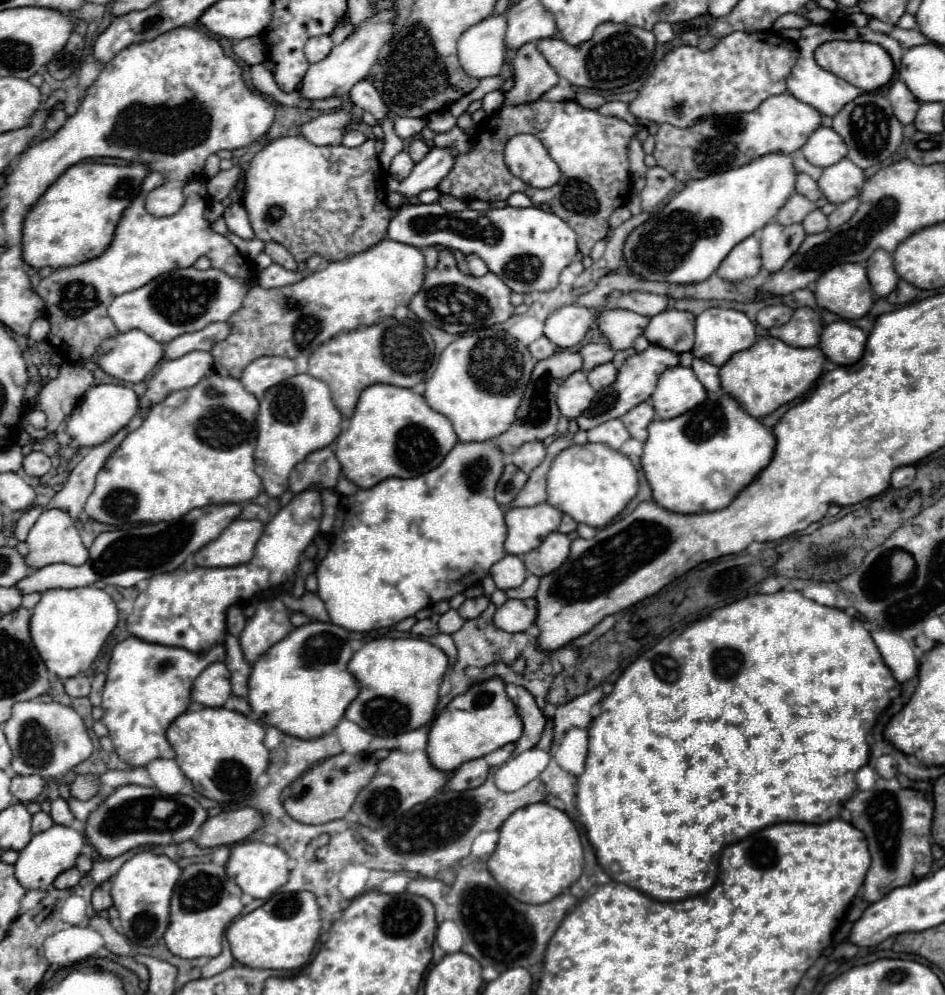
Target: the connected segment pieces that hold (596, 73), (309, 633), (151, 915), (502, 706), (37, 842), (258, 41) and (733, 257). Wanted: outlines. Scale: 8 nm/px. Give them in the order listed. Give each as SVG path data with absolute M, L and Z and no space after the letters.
M601 23L595 29L593 39L583 45L569 45L561 39L543 39L537 43L543 57L555 69L557 75L567 79L575 87L593 89L617 89L637 81L649 67L655 53L655 35L647 29L621 25L621 23Z
M321 621L297 627L253 663L247 697L253 717L261 725L277 727L293 737L307 739L329 733L359 693L357 679L347 671L351 655L349 633L343 627Z
M145 849L133 855L111 879L113 883L111 897L113 897L113 905L119 911L121 931L127 935L127 939L133 945L151 947L163 937L163 929L167 929L169 901L171 901L173 887L179 879L179 873L181 869L167 855L157 855Z
M499 677L479 681L469 691L457 695L431 723L427 753L431 763L443 771L455 771L461 763L483 757L507 743L515 743L523 733L523 721L515 703L507 697L505 681Z
M53 825L49 831L33 835L29 845L23 851L19 851L19 859L15 863L17 881L25 889L39 889L51 885L59 873L75 867L75 861L83 851L83 845L85 845L83 833L79 833L69 825Z
M255 35L255 37L249 37L249 39L237 41L237 43L233 45L233 53L235 53L237 57L241 57L243 61L247 61L249 65L263 63L265 57L267 57L265 41L263 41L261 35Z
M751 235L729 251L729 255L719 265L717 275L725 281L743 281L747 277L755 277L759 271L759 241Z

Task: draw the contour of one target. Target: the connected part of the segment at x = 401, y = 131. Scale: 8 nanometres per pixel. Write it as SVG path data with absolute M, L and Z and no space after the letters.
M397 117L394 120L395 133L397 133L401 139L409 139L409 137L421 133L421 129L425 126L425 120L422 118Z

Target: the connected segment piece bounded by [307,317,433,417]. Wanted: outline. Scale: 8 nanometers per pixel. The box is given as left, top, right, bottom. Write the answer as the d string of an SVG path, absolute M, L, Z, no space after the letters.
M393 317L383 319L371 327L363 327L363 329L355 329L349 333L341 333L333 339L329 339L327 343L323 343L311 357L309 357L309 375L317 377L321 381L325 381L331 387L331 395L333 395L333 403L335 407L345 415L351 417L353 409L357 405L359 393L375 383L389 383L389 385L397 385L397 387L415 387L417 383L421 383L425 379L425 369L429 369L433 359L433 339L429 335L429 331L423 327L421 321L411 321L411 319L403 319L397 321Z

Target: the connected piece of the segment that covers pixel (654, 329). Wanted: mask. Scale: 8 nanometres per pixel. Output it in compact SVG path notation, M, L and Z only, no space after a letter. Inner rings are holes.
M665 309L663 313L651 317L643 333L653 345L671 349L675 353L691 351L695 343L695 315L689 311Z

